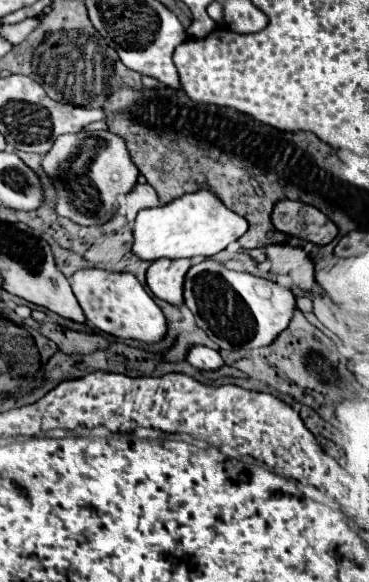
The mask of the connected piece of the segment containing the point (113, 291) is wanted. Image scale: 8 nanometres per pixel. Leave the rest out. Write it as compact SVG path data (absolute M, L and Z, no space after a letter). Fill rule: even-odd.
M85 268L71 276L71 288L77 294L81 308L85 310L87 320L107 334L125 340L139 340L145 344L157 344L167 336L167 318L163 310L155 304L149 290L133 274Z

